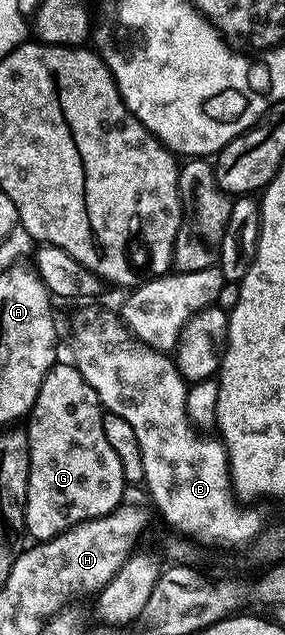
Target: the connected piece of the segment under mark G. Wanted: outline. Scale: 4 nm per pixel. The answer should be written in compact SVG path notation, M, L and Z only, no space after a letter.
M72 362L54 363L53 369L43 378L43 386L39 386L39 398L35 398L35 406L30 410L27 417L27 431L29 434L29 473L27 474L27 502L25 503L25 532L33 535L34 541L40 542L55 538L68 528L74 528L76 524L82 524L84 520L94 520L100 516L111 514L115 509L121 507L126 499L125 491L127 485L123 466L119 466L119 458L115 455L115 450L111 450L111 445L107 442L107 434L103 434L103 418L106 413L101 407L101 399L97 396L97 391L79 374L77 365Z

